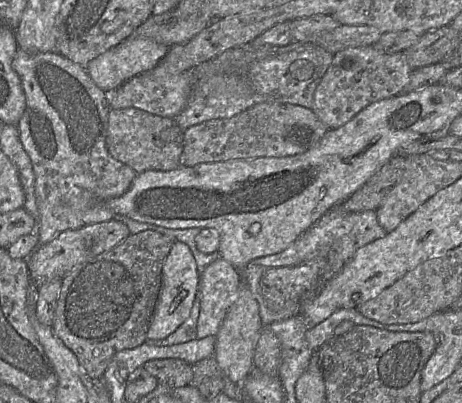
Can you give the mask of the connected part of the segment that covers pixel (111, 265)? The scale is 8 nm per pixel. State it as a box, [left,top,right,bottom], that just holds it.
[51,231,173,380]

